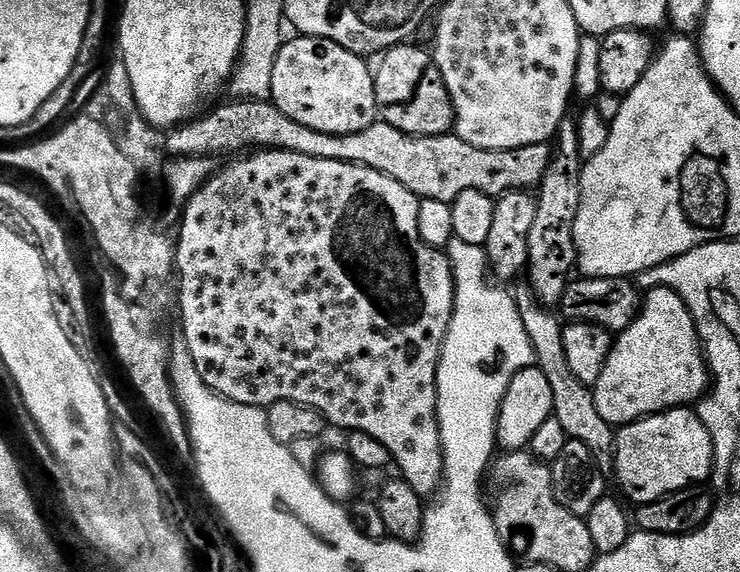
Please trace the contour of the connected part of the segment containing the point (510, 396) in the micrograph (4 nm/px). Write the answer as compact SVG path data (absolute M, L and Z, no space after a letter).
M538 367L524 368L510 382L506 394L502 398L502 406L496 423L496 443L504 452L518 452L529 447L533 456L550 462L562 454L562 446L566 439L561 432L559 424L549 422L543 426L552 416L552 395L550 394L550 382L546 382L546 374Z

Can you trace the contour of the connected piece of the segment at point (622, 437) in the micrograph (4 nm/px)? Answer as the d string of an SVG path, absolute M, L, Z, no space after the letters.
M688 406L670 408L666 412L643 417L632 424L623 425L615 433L614 481L616 480L617 486L620 487L619 495L625 501L633 500L633 505L636 506L654 502L674 490L703 485L711 477L712 466L715 463L714 446L710 434L700 420L699 411Z

